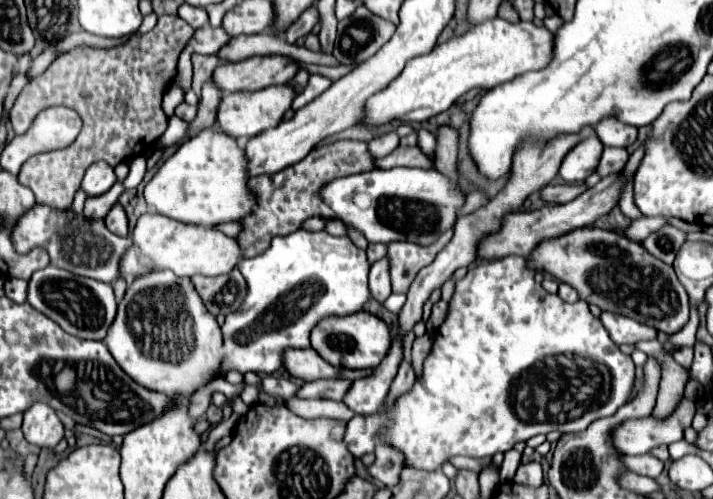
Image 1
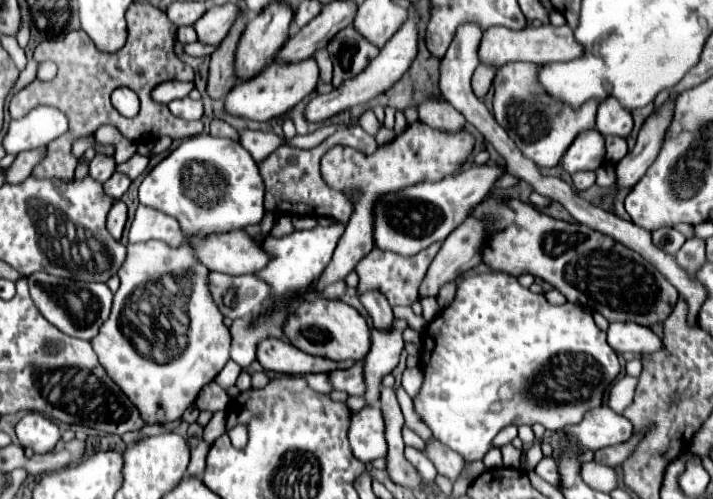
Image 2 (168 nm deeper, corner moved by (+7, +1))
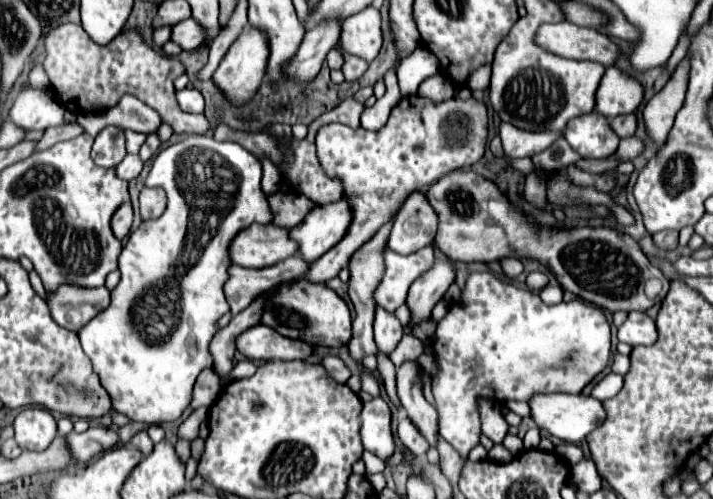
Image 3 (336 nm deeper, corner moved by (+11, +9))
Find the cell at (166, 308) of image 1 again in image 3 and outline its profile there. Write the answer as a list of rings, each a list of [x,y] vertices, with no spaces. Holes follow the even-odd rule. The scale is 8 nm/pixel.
[[[189,135],[185,141],[181,143],[175,143],[167,149],[163,149],[157,157],[155,157],[155,163],[153,163],[153,169],[145,181],[147,187],[163,187],[167,191],[167,209],[161,217],[153,219],[153,221],[143,221],[141,225],[132,231],[129,235],[129,241],[127,245],[123,247],[121,255],[119,255],[119,271],[121,271],[121,281],[119,285],[111,291],[111,305],[101,311],[99,315],[95,315],[81,331],[79,331],[79,339],[81,339],[81,345],[83,345],[83,351],[89,355],[91,363],[93,363],[93,369],[95,373],[101,377],[101,385],[105,387],[105,391],[109,393],[111,397],[111,403],[113,403],[113,409],[121,415],[127,415],[131,421],[139,421],[139,423],[147,423],[147,425],[159,425],[159,423],[167,423],[167,421],[175,421],[181,417],[181,413],[189,407],[191,403],[191,391],[193,391],[193,385],[195,385],[195,379],[197,375],[205,369],[205,367],[211,367],[211,357],[209,357],[209,341],[215,337],[217,329],[215,329],[215,323],[229,311],[229,305],[225,301],[225,295],[223,295],[223,285],[225,281],[229,279],[229,267],[231,267],[231,259],[229,259],[229,245],[233,241],[233,237],[241,231],[241,229],[247,229],[249,225],[253,223],[271,223],[273,221],[273,213],[269,209],[269,203],[267,203],[267,195],[263,193],[261,189],[261,163],[255,155],[251,155],[249,151],[245,151],[241,145],[237,143],[219,143],[215,141],[213,137],[207,137],[207,135]]]

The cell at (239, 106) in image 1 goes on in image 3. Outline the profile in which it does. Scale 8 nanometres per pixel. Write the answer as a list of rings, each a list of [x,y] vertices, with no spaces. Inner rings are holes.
[[[329,19],[313,25],[307,29],[303,43],[293,57],[293,61],[287,65],[287,75],[291,81],[311,81],[325,61],[325,55],[335,49],[341,35],[341,21]]]

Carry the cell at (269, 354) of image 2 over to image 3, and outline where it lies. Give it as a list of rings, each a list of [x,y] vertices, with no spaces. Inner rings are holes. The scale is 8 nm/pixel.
[[[253,325],[237,337],[237,351],[251,361],[293,361],[307,359],[313,349],[305,341],[281,337],[275,329],[269,329],[267,325]]]

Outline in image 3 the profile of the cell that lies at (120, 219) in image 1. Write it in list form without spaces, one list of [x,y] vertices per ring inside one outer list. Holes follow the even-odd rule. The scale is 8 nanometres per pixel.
[[[125,203],[125,205],[121,205],[121,209],[117,209],[117,213],[113,215],[113,221],[111,221],[115,237],[123,239],[125,235],[129,235],[131,223],[133,223],[133,209],[131,209],[131,203]]]

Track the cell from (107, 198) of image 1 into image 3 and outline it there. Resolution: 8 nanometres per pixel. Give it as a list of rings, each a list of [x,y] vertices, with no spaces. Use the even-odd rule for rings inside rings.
[[[127,155],[127,157],[115,167],[117,175],[119,175],[121,179],[125,179],[125,181],[135,179],[135,177],[141,173],[141,169],[143,169],[143,161],[141,161],[139,155]]]

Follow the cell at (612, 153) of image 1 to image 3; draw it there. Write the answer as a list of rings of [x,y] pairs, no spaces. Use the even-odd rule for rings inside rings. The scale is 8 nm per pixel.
[[[633,113],[625,117],[615,117],[611,119],[611,127],[617,131],[619,137],[631,137],[637,131],[637,117]]]

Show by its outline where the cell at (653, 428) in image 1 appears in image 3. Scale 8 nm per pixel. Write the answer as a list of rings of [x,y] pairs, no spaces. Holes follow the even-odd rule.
[[[535,393],[529,399],[529,409],[531,409],[531,419],[535,421],[537,427],[549,431],[553,437],[569,443],[583,441],[587,433],[591,433],[601,421],[605,421],[605,409],[601,401],[587,397],[583,393],[579,395],[567,395],[567,393]]]

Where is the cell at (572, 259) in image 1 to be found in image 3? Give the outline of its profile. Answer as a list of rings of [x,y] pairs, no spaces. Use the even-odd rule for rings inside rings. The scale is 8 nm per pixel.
[[[451,171],[443,175],[427,189],[425,197],[439,219],[435,245],[451,261],[491,263],[503,257],[533,257],[551,269],[565,291],[611,313],[647,311],[655,303],[661,303],[669,291],[669,279],[645,257],[631,235],[605,227],[579,227],[571,231],[537,229],[507,201],[493,181],[473,171]],[[651,279],[659,279],[659,293],[647,289]]]

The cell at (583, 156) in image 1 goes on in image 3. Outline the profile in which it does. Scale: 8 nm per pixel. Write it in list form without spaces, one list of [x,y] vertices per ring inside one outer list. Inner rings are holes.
[[[597,111],[575,117],[565,129],[567,143],[585,159],[603,159],[617,151],[619,137],[611,129],[609,119]]]

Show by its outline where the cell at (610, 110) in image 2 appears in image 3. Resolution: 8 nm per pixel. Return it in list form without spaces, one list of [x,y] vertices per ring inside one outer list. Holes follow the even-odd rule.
[[[609,67],[599,83],[595,111],[605,117],[617,117],[633,113],[643,101],[645,87],[625,71]]]

